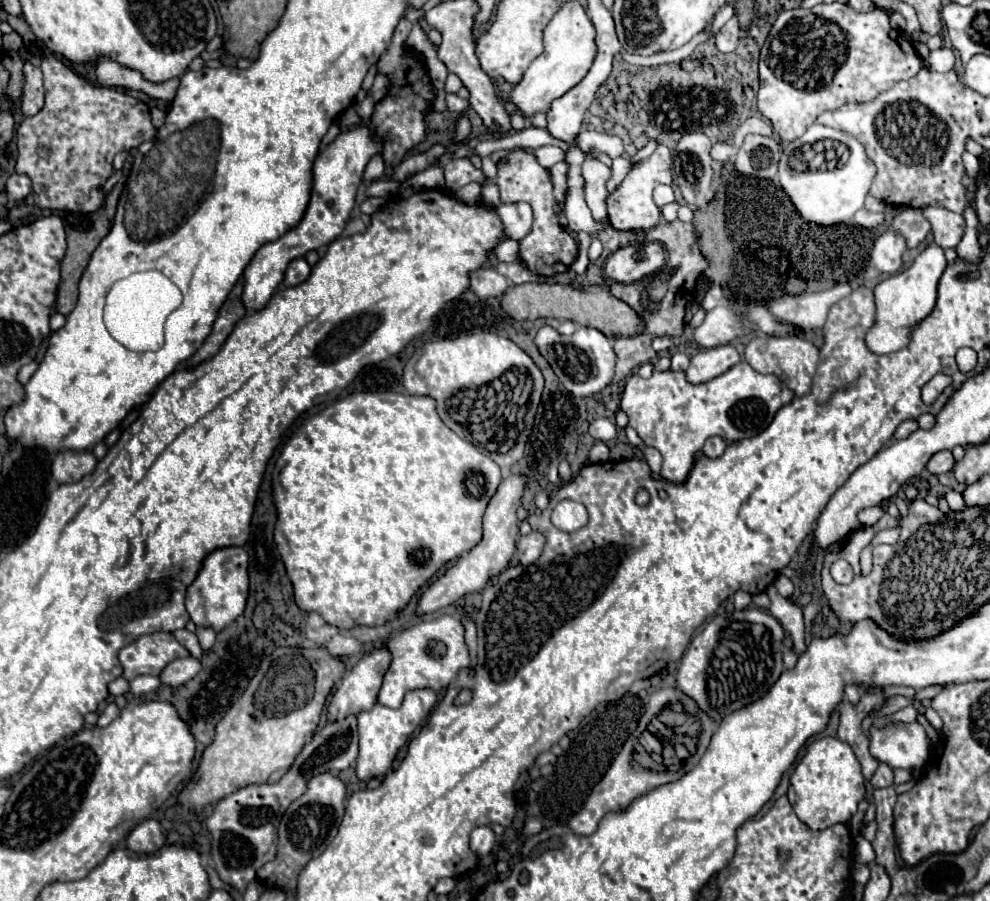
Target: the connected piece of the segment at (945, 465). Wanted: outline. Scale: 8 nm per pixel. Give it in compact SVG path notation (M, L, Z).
M940 451L940 453L936 453L936 455L928 461L928 465L926 465L926 469L928 469L930 473L934 473L934 475L948 473L952 467L954 467L954 457L952 457L950 451Z

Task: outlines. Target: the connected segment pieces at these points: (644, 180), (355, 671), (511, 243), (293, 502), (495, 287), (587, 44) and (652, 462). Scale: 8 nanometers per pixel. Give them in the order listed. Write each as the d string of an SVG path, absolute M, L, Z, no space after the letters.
M658 145L658 149L644 161L632 165L624 181L608 195L608 221L618 231L636 231L636 229L650 229L660 221L660 209L652 201L652 191L656 185L670 185L672 183L672 153L668 147Z
M386 647L374 649L372 653L364 655L352 669L344 673L328 705L328 717L332 721L338 721L340 717L358 715L372 709L388 665L390 653L386 651Z
M514 239L500 241L492 251L498 257L498 261L508 261L508 263L520 261L520 257L518 257L518 243Z
M394 391L384 393L352 393L332 405L328 405L318 415L306 419L298 431L286 441L274 469L274 503L278 509L278 521L274 531L274 541L284 561L286 573L294 585L296 605L304 611L314 611L326 619L326 623L338 629L352 629L358 625L384 625L394 621L398 613L410 603L414 593L430 581L438 573L438 569L458 559L462 553L476 547L482 539L482 515L500 485L500 467L486 455L482 455L470 441L458 437L452 429L448 429L438 413L436 401L432 397L414 397L402 395Z
M480 267L470 273L470 291L474 291L480 299L502 297L506 289L508 289L508 279L500 275L496 269Z
M568 1L562 5L562 9L552 17L552 21L544 29L544 53L536 57L536 61L532 61L522 81L512 87L510 101L524 117L534 117L536 113L548 113L550 103L554 99L568 93L586 77L596 57L594 33L596 33L594 25L578 1Z
M644 447L644 449L642 449L642 455L644 455L646 463L650 465L652 473L658 477L658 473L660 473L660 469L662 469L662 455L660 455L660 451L658 451L658 449L652 449L652 447Z

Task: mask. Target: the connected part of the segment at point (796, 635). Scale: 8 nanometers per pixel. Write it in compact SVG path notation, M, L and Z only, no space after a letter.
M770 585L766 589L766 595L770 597L770 613L780 621L780 625L784 629L790 631L792 641L794 641L794 651L800 655L804 653L806 645L804 645L804 617L802 617L802 609L794 603L788 603L774 585Z

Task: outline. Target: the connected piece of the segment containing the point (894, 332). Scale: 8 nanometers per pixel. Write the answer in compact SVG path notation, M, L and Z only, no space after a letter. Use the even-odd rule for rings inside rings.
M932 243L928 245L916 261L902 273L896 273L884 281L880 281L874 287L876 297L876 323L866 335L866 343L874 353L892 353L894 349L902 349L908 345L912 329L918 325L920 319L930 315L930 311L936 305L936 287L946 269L946 257L944 251Z

